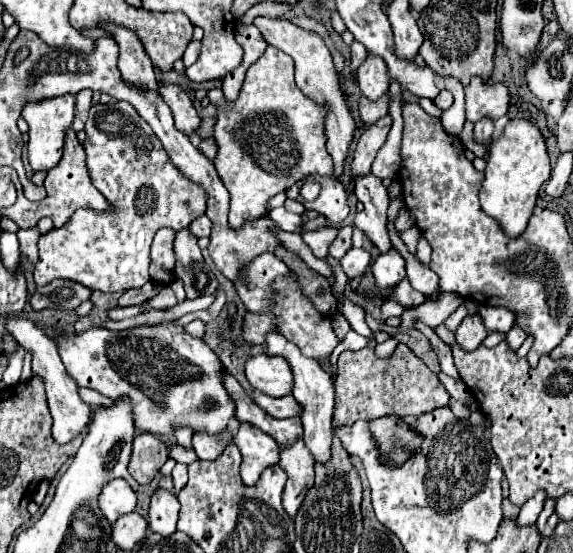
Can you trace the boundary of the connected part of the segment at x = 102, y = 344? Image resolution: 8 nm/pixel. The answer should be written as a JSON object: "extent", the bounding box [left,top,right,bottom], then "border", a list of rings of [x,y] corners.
{"extent":[59,322,235,436],"border":[[[169,322],[121,332],[91,328],[83,334],[59,336],[59,356],[67,374],[77,382],[77,386],[93,388],[113,400],[119,396],[129,396],[137,432],[173,436],[175,426],[191,426],[193,432],[203,430],[207,434],[223,434],[223,430],[229,428],[229,420],[235,418],[235,400],[223,386],[225,368],[219,356],[201,338],[191,338],[183,332],[183,328]]]}

